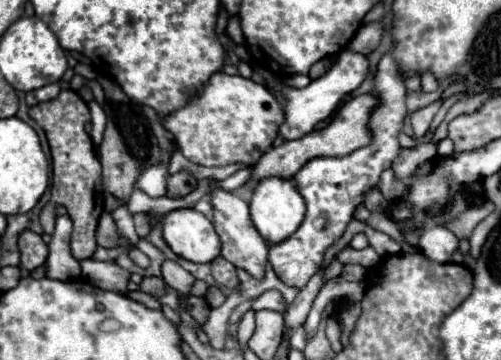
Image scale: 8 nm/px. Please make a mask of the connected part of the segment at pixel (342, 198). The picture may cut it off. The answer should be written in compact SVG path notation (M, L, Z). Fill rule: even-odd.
M385 54L377 64L371 94L379 98L379 104L371 110L369 116L371 144L355 150L345 158L313 158L293 176L293 184L307 204L307 214L295 234L291 234L285 242L269 248L269 262L273 264L275 274L287 286L303 288L309 282L309 278L319 270L325 250L345 232L355 208L363 202L365 192L379 182L381 172L393 164L395 156L401 150L397 134L403 130L403 120L407 116L407 90L405 82L399 76L399 66L395 64L391 54Z

